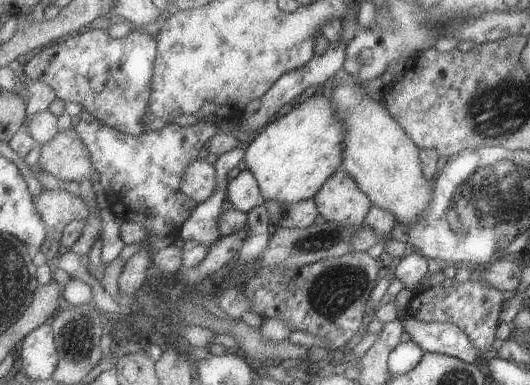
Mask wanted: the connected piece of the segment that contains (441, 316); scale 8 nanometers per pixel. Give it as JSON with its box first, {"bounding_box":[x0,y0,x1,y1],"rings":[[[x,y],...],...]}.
{"bounding_box":[405,276,503,356],"rings":[[[474,276],[461,283],[452,278],[444,279],[436,286],[423,285],[416,290],[405,306],[405,312],[423,322],[435,321],[458,326],[481,356],[489,356],[493,354],[491,342],[495,340],[495,329],[500,323],[499,312],[503,301],[501,291],[484,284]]]}

